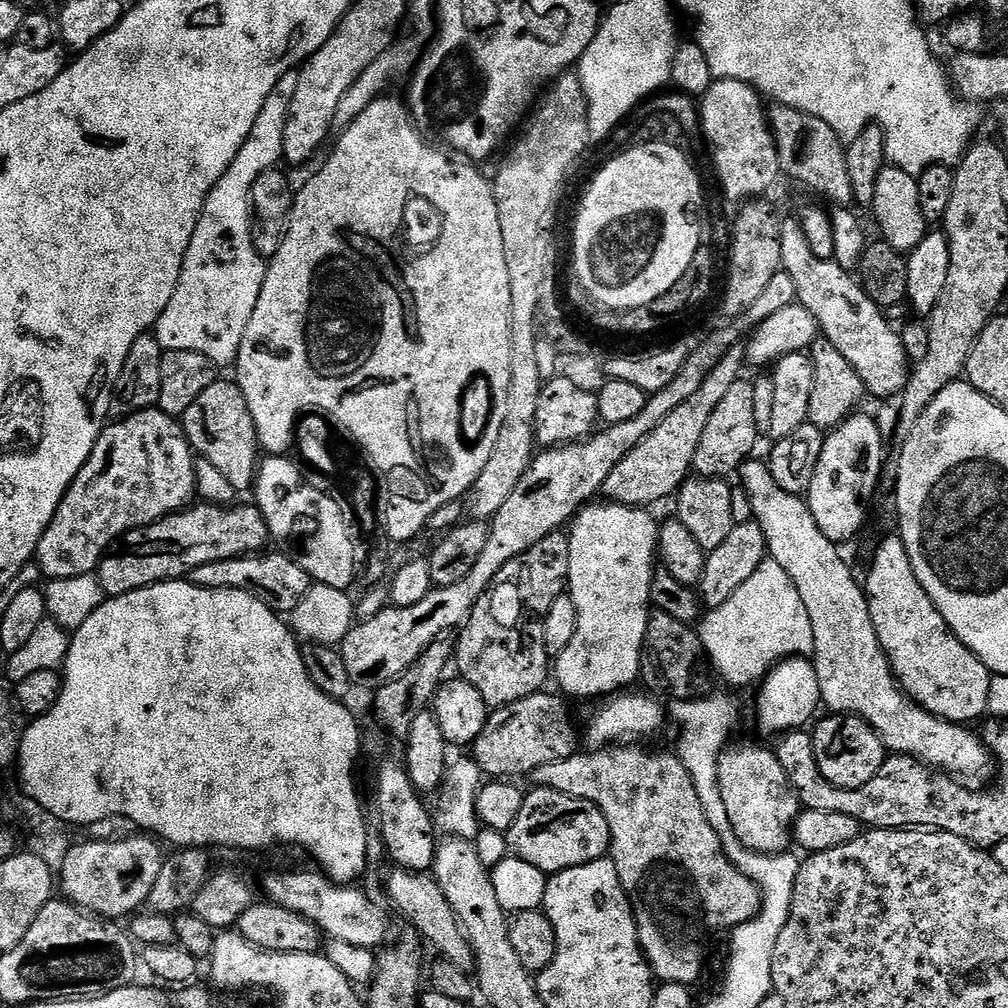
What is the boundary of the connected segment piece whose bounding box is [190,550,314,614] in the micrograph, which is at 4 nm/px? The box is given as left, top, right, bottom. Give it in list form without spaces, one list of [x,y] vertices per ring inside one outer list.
[[[280,550],[275,551],[269,551],[267,554],[239,556],[222,562],[206,562],[206,566],[198,566],[190,573],[191,583],[196,584],[199,588],[233,588],[249,592],[251,596],[262,601],[267,608],[271,608],[273,612],[290,614],[294,610],[294,606],[298,606],[298,602],[302,602],[302,598],[306,598],[314,581],[291,556]]]

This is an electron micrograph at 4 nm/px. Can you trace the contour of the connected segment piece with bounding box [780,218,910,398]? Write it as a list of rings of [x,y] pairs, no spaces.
[[[785,219],[781,223],[780,241],[783,271],[794,278],[797,301],[814,314],[823,339],[834,342],[850,366],[858,370],[864,391],[869,397],[899,397],[908,385],[910,361],[900,332],[892,329],[880,305],[869,298],[861,281],[853,273],[847,272],[835,259],[823,260],[814,254],[814,250],[810,250],[810,242],[806,242],[806,234],[802,234],[799,219]]]

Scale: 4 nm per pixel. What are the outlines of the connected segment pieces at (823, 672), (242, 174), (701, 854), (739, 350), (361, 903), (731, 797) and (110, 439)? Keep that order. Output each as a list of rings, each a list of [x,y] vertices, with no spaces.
[[[750,458],[744,463],[740,469],[738,476],[742,478],[742,487],[750,494],[752,515],[755,520],[760,523],[766,540],[768,542],[768,554],[771,559],[778,562],[778,566],[782,566],[782,570],[786,570],[786,574],[790,574],[790,582],[794,582],[794,586],[798,586],[798,594],[802,594],[802,602],[806,605],[806,614],[810,614],[810,626],[814,626],[814,665],[817,670],[818,682],[821,683],[821,698],[823,707],[832,714],[847,714],[850,716],[860,716],[869,724],[880,736],[880,740],[884,743],[885,749],[889,753],[899,754],[902,756],[914,756],[924,761],[925,764],[931,764],[933,768],[939,768],[949,774],[955,774],[960,778],[968,778],[964,776],[980,776],[988,768],[988,760],[990,761],[990,753],[988,747],[984,745],[983,739],[979,735],[976,736],[971,732],[971,727],[963,724],[954,724],[950,720],[943,720],[934,714],[930,714],[924,708],[920,707],[915,700],[909,698],[904,689],[900,687],[899,680],[896,679],[895,673],[892,672],[892,663],[888,661],[888,656],[884,653],[882,642],[878,640],[878,630],[874,628],[874,622],[870,616],[870,606],[868,605],[868,595],[864,593],[861,581],[856,581],[856,576],[852,573],[852,568],[846,561],[840,557],[841,549],[830,539],[826,538],[826,534],[822,534],[822,530],[818,530],[818,522],[814,522],[814,514],[810,514],[807,503],[801,497],[794,494],[786,494],[786,490],[782,490],[782,486],[778,486],[778,482],[774,482],[774,474],[770,474],[767,463],[763,459]]]
[[[287,72],[270,94],[270,98],[266,98],[266,106],[262,106],[262,114],[258,114],[258,122],[254,122],[254,130],[250,130],[250,138],[246,138],[242,150],[238,150],[238,158],[230,162],[226,174],[218,178],[218,182],[204,200],[204,209],[198,218],[194,238],[190,238],[190,246],[182,262],[182,274],[178,278],[178,286],[170,297],[166,310],[162,310],[154,329],[155,338],[165,352],[194,350],[194,354],[206,354],[206,358],[210,358],[210,362],[217,366],[235,365],[236,355],[242,346],[242,338],[246,334],[246,326],[250,326],[254,306],[258,306],[258,294],[262,294],[262,286],[268,273],[265,257],[260,256],[252,241],[254,219],[252,187],[254,182],[258,182],[258,174],[266,174],[266,170],[277,167],[284,160],[282,134],[286,130],[288,107],[294,98],[296,87],[298,87],[297,73]]]
[[[620,742],[615,746],[598,748],[595,750],[584,750],[570,758],[562,758],[562,762],[550,762],[546,766],[538,766],[534,770],[530,780],[535,787],[553,788],[562,794],[570,794],[574,798],[582,798],[594,802],[602,814],[606,814],[606,822],[610,826],[610,838],[612,847],[610,849],[610,858],[616,863],[618,878],[622,882],[622,890],[626,890],[628,901],[632,904],[632,913],[638,926],[638,938],[640,939],[640,948],[644,951],[644,956],[651,962],[652,975],[657,981],[665,984],[687,984],[695,985],[695,980],[700,976],[700,968],[696,964],[672,964],[675,960],[696,960],[700,956],[700,943],[704,940],[708,928],[716,932],[719,928],[725,930],[731,929],[737,922],[745,924],[750,922],[760,912],[760,902],[762,893],[750,878],[738,866],[726,856],[726,850],[722,848],[722,842],[718,834],[714,832],[714,826],[706,820],[706,810],[702,810],[702,802],[698,802],[698,790],[694,790],[694,782],[686,770],[686,766],[680,761],[679,755],[668,752],[647,752],[644,748],[631,748],[633,745],[628,742]]]
[[[740,346],[730,349],[722,362],[710,370],[710,378],[702,382],[702,390],[698,390],[694,398],[682,402],[682,406],[678,406],[678,410],[668,415],[659,426],[654,426],[654,430],[646,434],[646,438],[642,438],[642,442],[638,442],[638,446],[634,446],[634,450],[618,462],[618,466],[614,466],[610,478],[606,478],[604,483],[603,495],[614,503],[636,508],[652,506],[650,504],[656,504],[667,496],[675,497],[693,471],[694,454],[698,450],[698,442],[702,442],[702,433],[706,431],[710,417],[722,398],[726,398],[730,386],[741,380],[743,368],[746,368],[745,349]]]
[[[313,870],[313,872],[268,872],[264,876],[263,899],[269,904],[277,904],[286,910],[294,910],[294,914],[302,914],[302,918],[306,918],[311,924],[318,926],[328,940],[350,942],[354,946],[373,950],[379,949],[389,943],[388,920],[384,917],[383,910],[376,905],[377,901],[369,896],[363,887],[356,887],[360,886],[335,884],[330,877],[325,876],[319,870]]]
[[[734,744],[719,753],[718,762],[722,802],[726,802],[726,814],[730,814],[734,832],[754,852],[774,856],[778,852],[789,851],[794,840],[794,825],[801,814],[802,805],[786,778],[786,770],[782,770],[782,762],[778,762],[771,747],[768,749],[760,744]]]
[[[158,406],[109,423],[101,428],[90,458],[84,463],[82,470],[78,470],[50,526],[46,526],[36,547],[34,564],[45,572],[48,580],[93,575],[100,565],[100,559],[117,538],[134,528],[143,528],[145,524],[152,524],[163,516],[169,516],[171,512],[179,512],[196,496],[195,465],[192,446],[184,437],[183,423]]]

